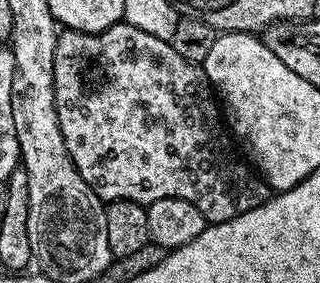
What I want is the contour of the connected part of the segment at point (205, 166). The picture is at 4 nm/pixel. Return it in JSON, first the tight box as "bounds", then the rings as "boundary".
{"bounds":[53,21,269,224],"boundary":[[[125,21],[117,22],[109,29],[97,32],[60,30],[57,49],[53,53],[53,85],[55,86],[55,108],[69,157],[72,158],[81,177],[103,201],[128,199],[134,203],[146,205],[153,201],[161,201],[165,197],[177,197],[197,205],[197,209],[201,209],[201,213],[207,218],[208,224],[213,224],[229,221],[233,217],[261,205],[268,199],[269,188],[267,184],[250,166],[247,168],[235,156],[236,144],[225,126],[225,119],[221,114],[216,92],[213,90],[211,82],[207,80],[202,66],[185,61],[185,57],[181,57],[181,53],[177,53],[171,48],[168,40],[158,39],[149,33],[141,33],[141,29],[137,29]]]}

